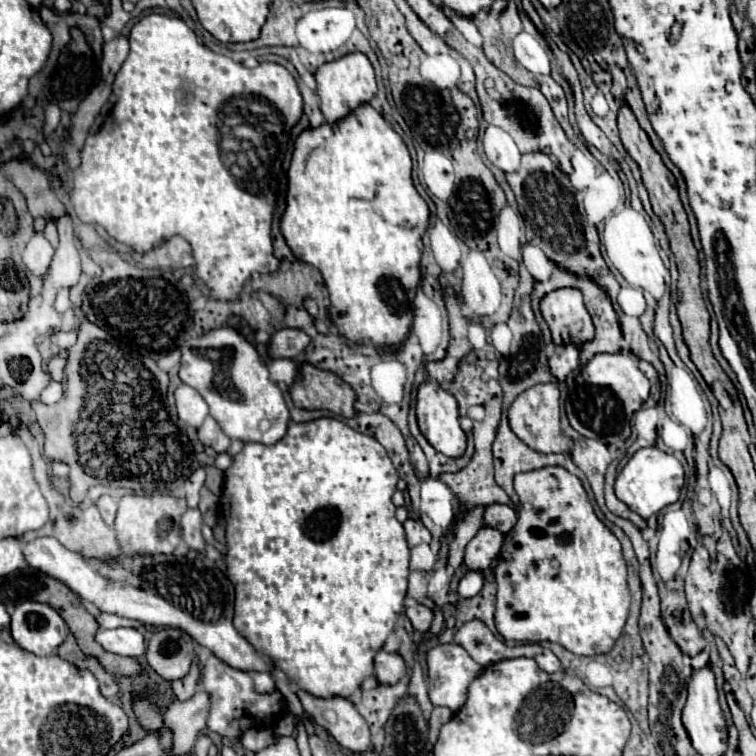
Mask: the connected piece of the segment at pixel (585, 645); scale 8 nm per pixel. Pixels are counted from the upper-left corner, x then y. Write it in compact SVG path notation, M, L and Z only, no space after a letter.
M560 466L518 474L514 488L520 496L516 526L506 534L496 574L496 628L506 640L556 642L578 656L598 656L614 648L630 610L626 562L618 538L598 520L580 480Z

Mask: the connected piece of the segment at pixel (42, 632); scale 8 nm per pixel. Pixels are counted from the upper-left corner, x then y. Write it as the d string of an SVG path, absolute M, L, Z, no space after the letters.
M22 602L12 614L10 632L20 648L36 656L48 656L54 654L62 644L66 636L66 624L48 604Z

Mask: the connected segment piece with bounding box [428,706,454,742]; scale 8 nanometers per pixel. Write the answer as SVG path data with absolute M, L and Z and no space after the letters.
M436 706L436 708L432 710L432 718L430 718L430 722L428 722L428 726L430 726L430 742L436 742L440 728L442 728L446 722L450 722L452 716L454 716L452 710L446 708L446 706Z

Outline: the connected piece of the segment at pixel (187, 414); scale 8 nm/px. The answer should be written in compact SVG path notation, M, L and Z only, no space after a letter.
M180 384L174 392L174 400L176 400L180 420L184 420L192 428L202 426L204 418L208 416L208 404L194 388Z

